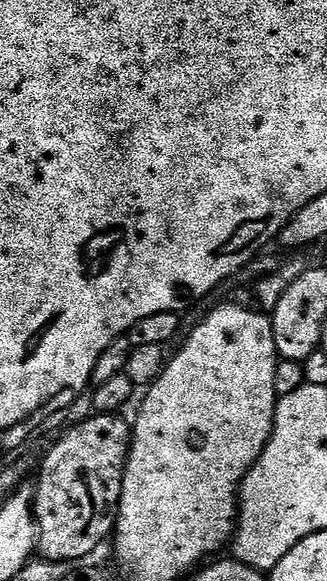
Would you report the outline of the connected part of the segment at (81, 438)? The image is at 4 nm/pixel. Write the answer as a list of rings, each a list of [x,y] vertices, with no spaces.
[[[96,413],[93,419],[76,423],[52,448],[40,467],[40,480],[34,483],[34,510],[38,551],[45,560],[71,564],[91,553],[113,534],[124,484],[124,470],[132,448],[133,424],[120,413]]]

